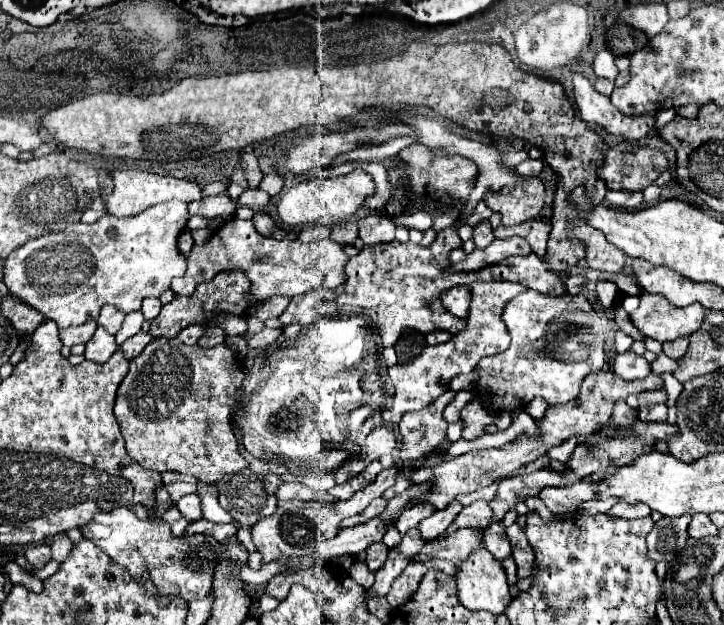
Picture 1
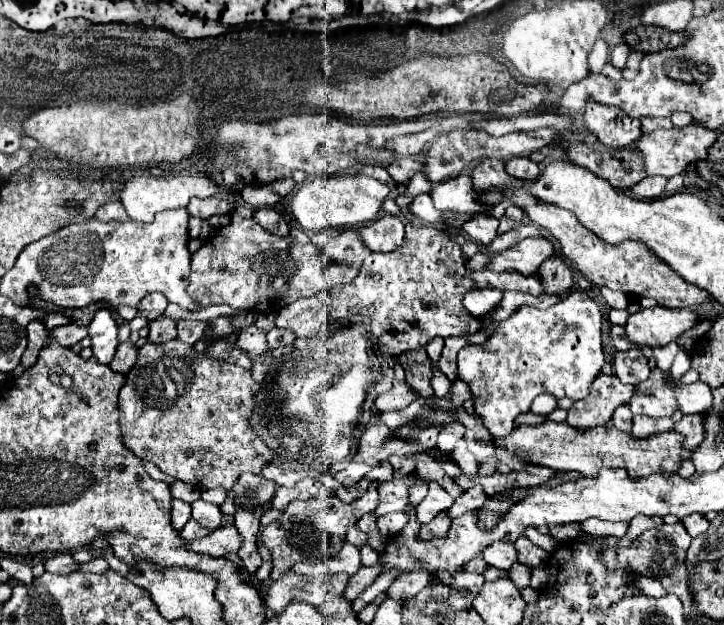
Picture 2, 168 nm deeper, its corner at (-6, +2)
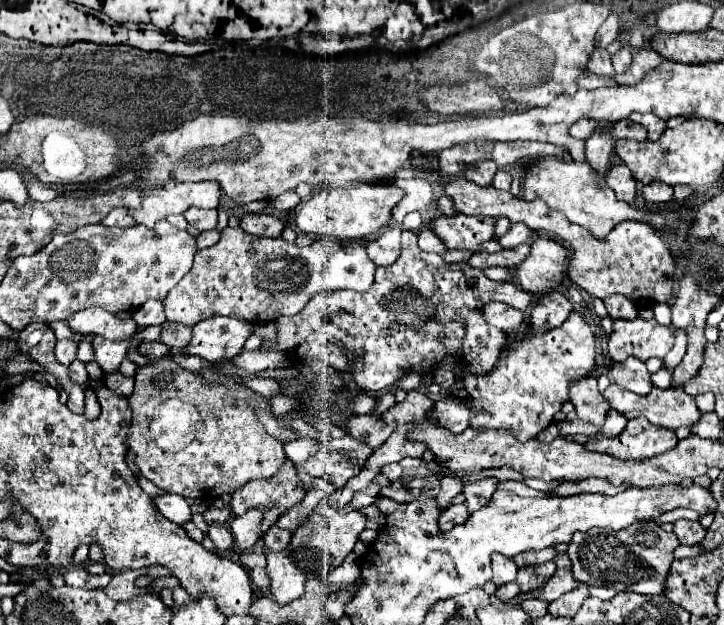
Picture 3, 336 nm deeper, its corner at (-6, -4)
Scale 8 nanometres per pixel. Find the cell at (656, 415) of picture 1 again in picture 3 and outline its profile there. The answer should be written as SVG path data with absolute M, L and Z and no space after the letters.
M637 417L627 423L625 431L619 437L595 437L587 443L587 447L591 447L593 451L609 453L617 459L645 459L665 453L675 443L677 437L671 429L651 425L645 417Z

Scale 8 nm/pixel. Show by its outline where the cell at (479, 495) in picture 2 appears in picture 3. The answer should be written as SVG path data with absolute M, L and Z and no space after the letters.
M481 479L481 481L465 485L463 493L467 497L465 505L467 505L469 513L481 509L491 499L491 495L495 493L495 485L497 485L497 479Z

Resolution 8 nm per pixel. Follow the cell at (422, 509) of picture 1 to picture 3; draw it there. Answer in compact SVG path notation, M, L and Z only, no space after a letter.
M445 475L441 477L441 491L437 495L437 505L439 505L439 511L445 511L453 497L459 495L463 491L463 483L461 483L461 477L453 477L453 475Z

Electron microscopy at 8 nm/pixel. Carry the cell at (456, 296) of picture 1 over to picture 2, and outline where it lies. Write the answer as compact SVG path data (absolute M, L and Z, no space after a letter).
M491 287L473 289L465 295L463 305L473 317L483 317L487 315L487 311L491 311L491 307L495 307L501 301L501 297L503 297L503 291L499 289L491 289Z

